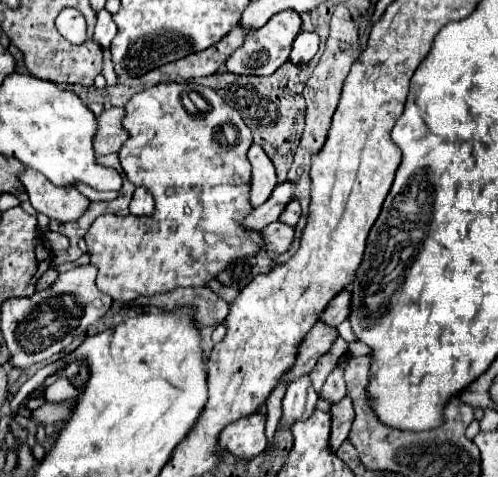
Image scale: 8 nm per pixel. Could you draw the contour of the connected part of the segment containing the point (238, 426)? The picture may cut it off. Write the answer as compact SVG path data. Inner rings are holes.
M254 413L248 419L238 419L230 423L220 435L220 447L228 453L234 453L240 459L252 459L258 455L258 447L266 447L266 417L262 413Z

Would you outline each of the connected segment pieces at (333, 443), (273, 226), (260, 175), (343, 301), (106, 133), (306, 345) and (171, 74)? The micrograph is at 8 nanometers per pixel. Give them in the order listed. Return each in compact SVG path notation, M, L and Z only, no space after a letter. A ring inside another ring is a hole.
M344 397L340 403L332 405L332 435L330 435L330 447L336 451L342 441L348 437L348 431L354 421L354 407L350 403L350 397Z
M270 223L268 227L262 229L262 237L266 239L266 247L270 247L276 253L286 253L294 241L294 227L286 223Z
M252 145L248 151L248 159L252 163L252 191L250 191L250 203L252 207L262 205L278 185L276 171L266 155L266 151L260 145Z
M350 289L342 291L340 295L336 295L336 297L328 303L328 307L326 307L326 311L320 315L320 319L326 321L328 325L340 325L342 321L348 319L348 315L350 315Z
M124 107L106 109L98 117L98 133L96 133L96 139L94 139L96 155L108 155L108 153L114 153L114 151L122 149L122 145L128 139L126 129L122 127L124 117L126 117Z
M316 323L310 329L310 333L304 337L304 341L300 345L300 351L298 351L298 359L296 359L294 367L290 369L290 373L284 379L294 381L294 379L310 373L312 367L316 365L318 357L328 353L328 349L332 347L332 343L336 339L338 339L336 327L326 327L324 323Z
M234 27L226 39L218 41L214 47L206 51L198 51L198 55L188 55L186 59L178 59L178 63L168 63L166 67L158 67L146 75L140 77L140 81L146 87L154 87L158 83L168 83L176 79L192 79L192 77L204 77L204 75L214 75L218 69L226 65L226 59L242 47L246 37L252 31L248 27Z

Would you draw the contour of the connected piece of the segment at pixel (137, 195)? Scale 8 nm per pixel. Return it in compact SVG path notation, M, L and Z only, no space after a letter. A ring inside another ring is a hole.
M138 187L130 201L130 213L132 215L150 215L152 211L154 211L154 199L152 199L150 191L144 187Z

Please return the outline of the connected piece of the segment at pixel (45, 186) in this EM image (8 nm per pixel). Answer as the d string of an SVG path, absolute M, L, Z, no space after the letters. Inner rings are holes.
M26 169L20 175L20 181L28 191L32 207L58 223L78 221L90 205L90 201L76 187L56 187L34 169Z

